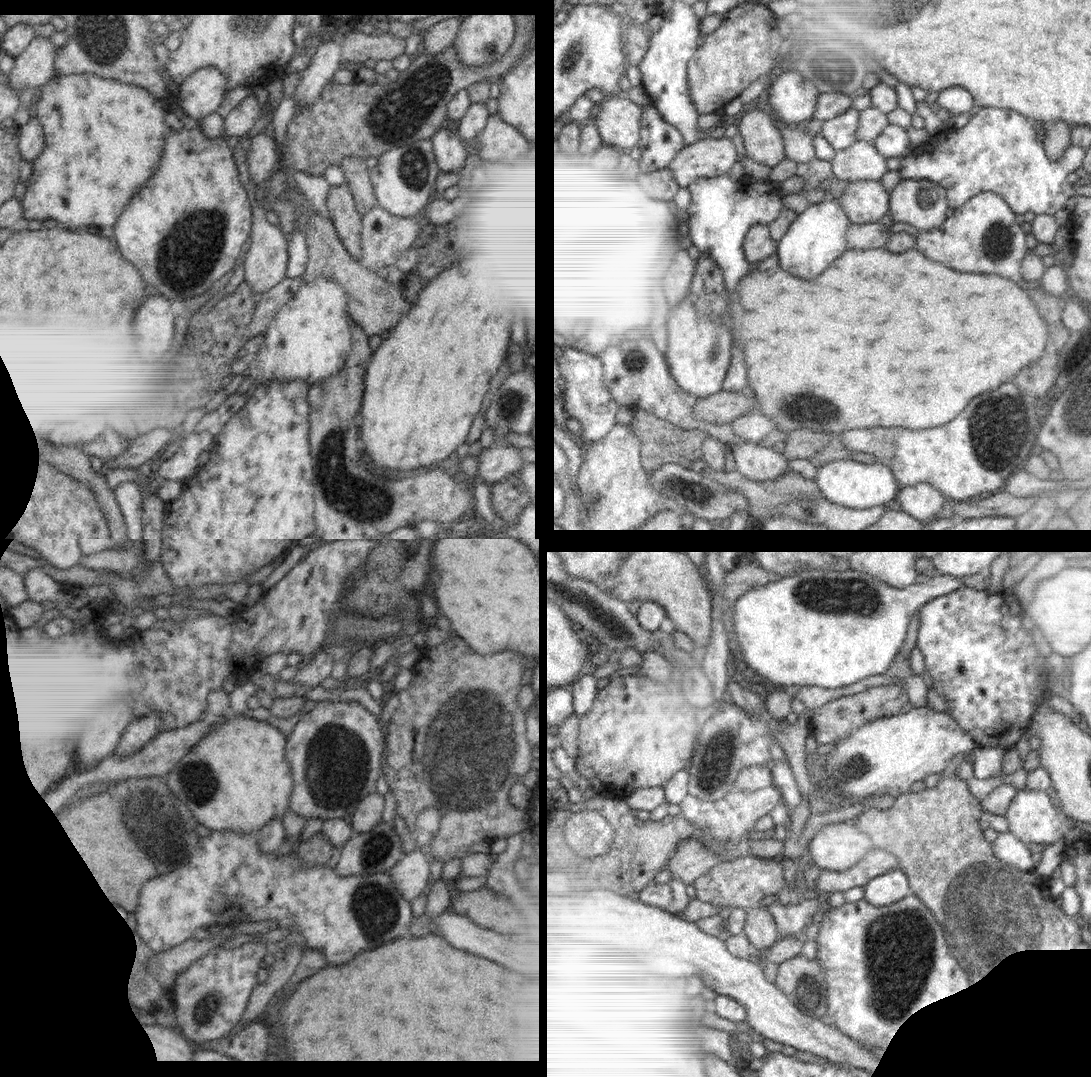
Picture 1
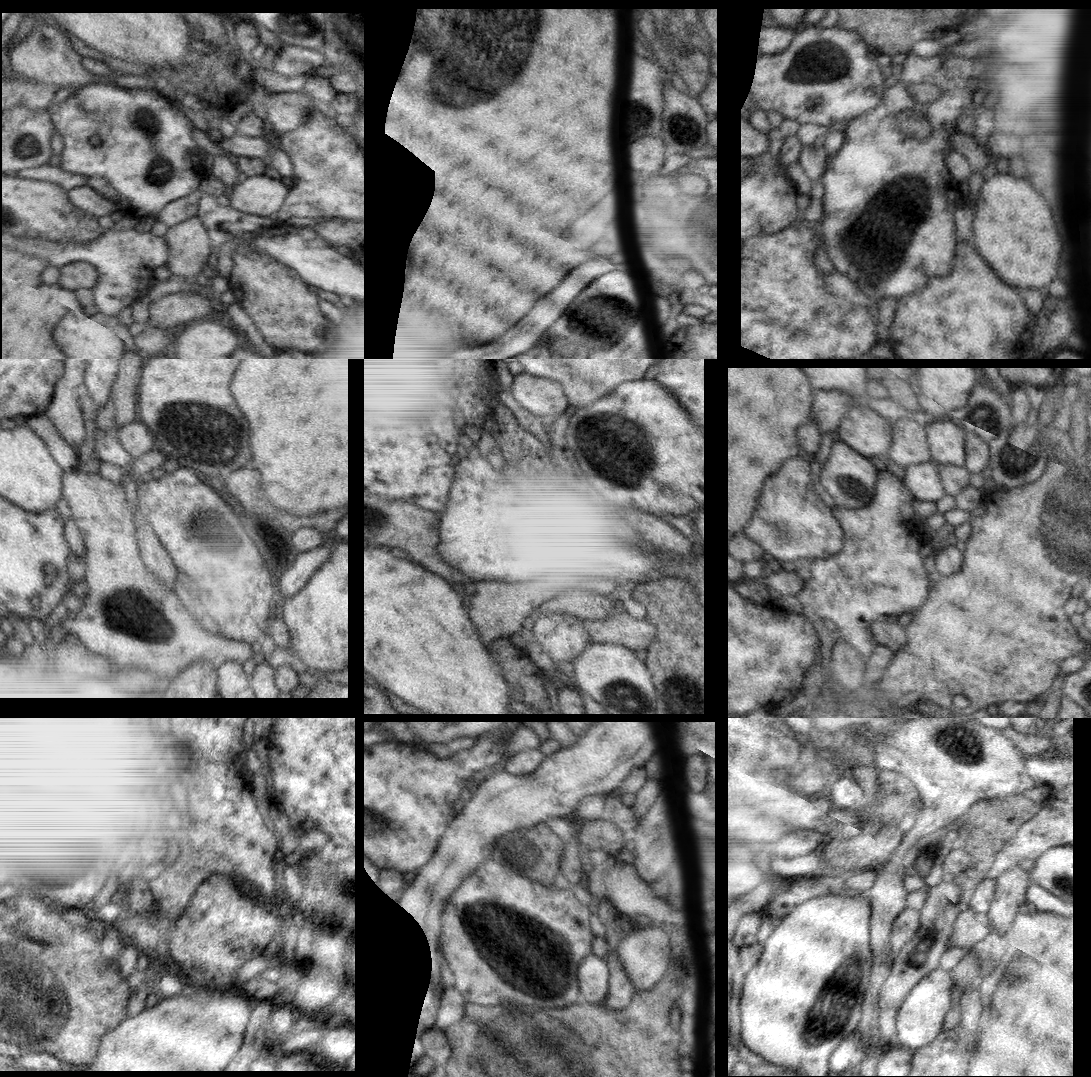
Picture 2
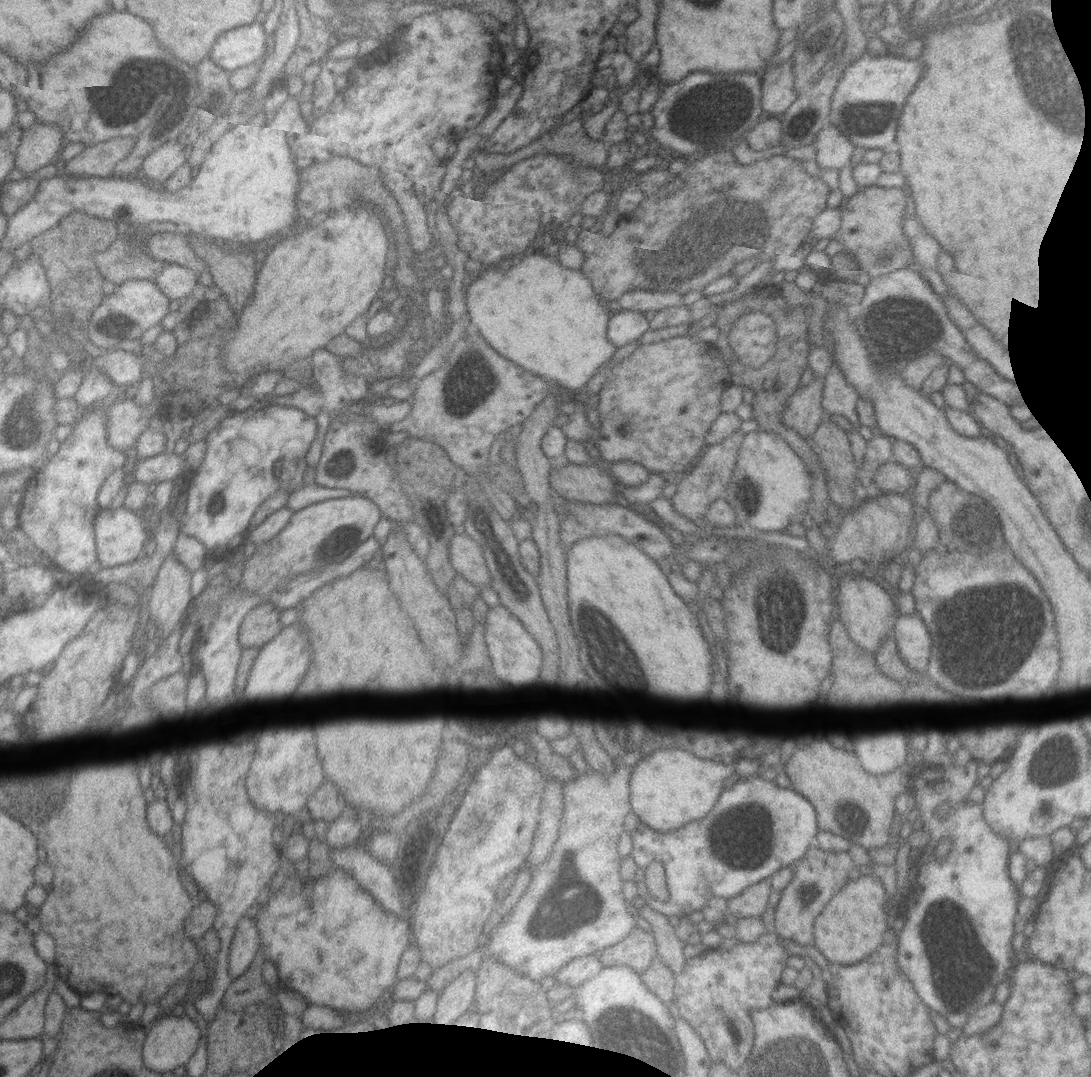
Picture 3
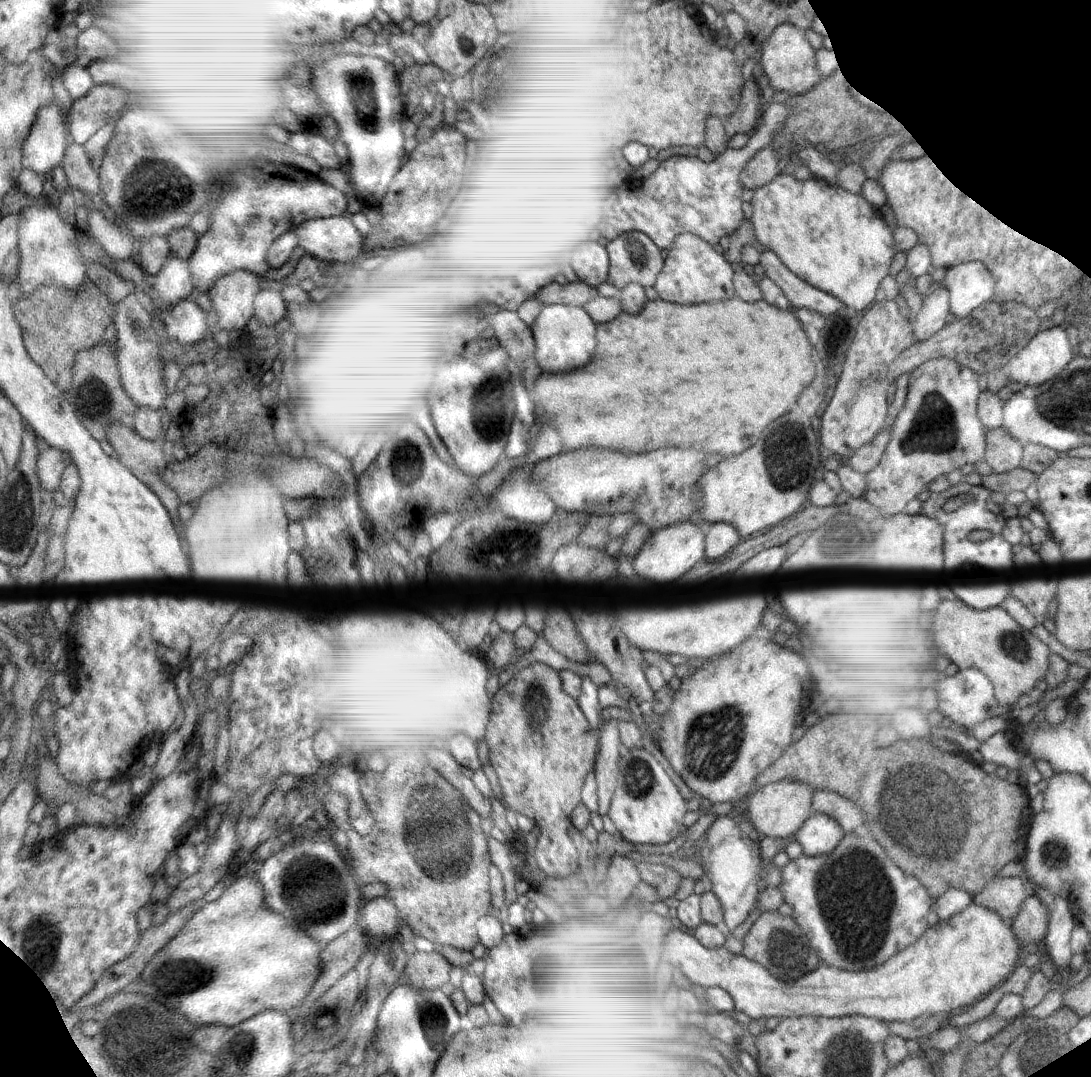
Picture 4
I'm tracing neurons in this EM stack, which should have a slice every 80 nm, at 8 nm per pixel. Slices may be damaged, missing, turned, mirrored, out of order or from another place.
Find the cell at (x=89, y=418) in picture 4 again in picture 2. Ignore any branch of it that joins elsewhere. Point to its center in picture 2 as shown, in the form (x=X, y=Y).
(x=623, y=630)

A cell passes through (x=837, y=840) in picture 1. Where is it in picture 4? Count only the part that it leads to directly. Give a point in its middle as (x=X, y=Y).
(x=778, y=808)

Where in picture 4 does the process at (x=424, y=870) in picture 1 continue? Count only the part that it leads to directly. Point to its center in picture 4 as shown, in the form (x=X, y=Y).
(x=425, y=971)

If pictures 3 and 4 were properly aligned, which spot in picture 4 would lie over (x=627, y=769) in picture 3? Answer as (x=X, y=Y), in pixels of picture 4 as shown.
(x=871, y=527)

